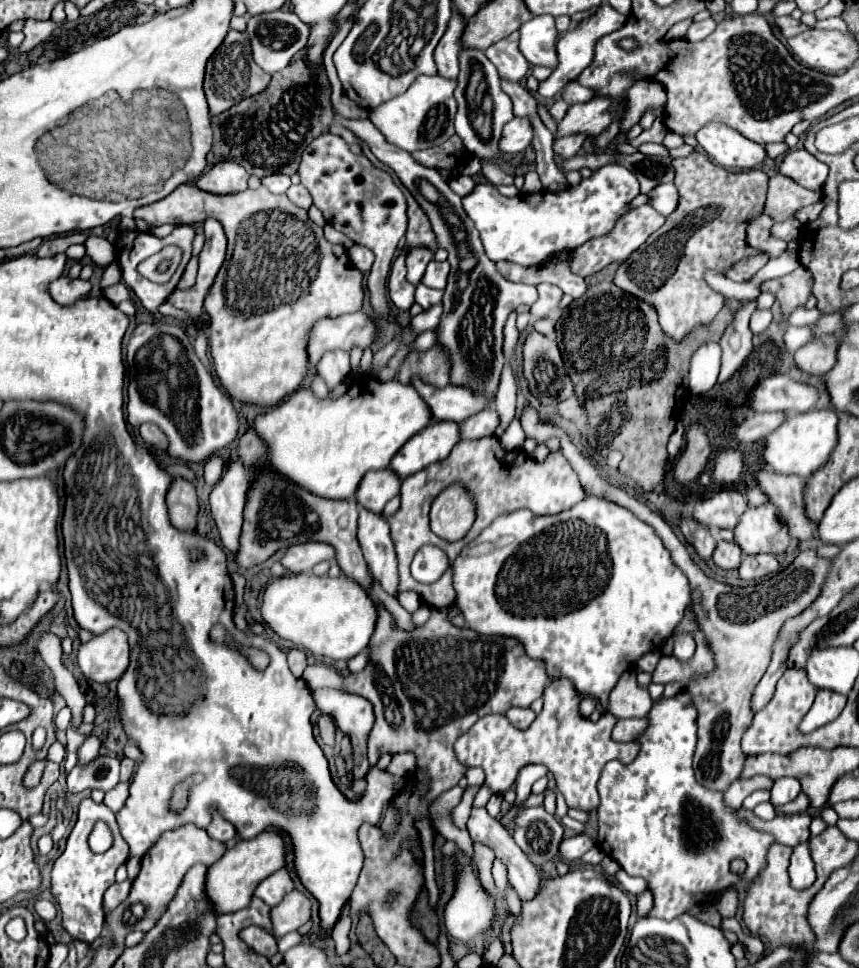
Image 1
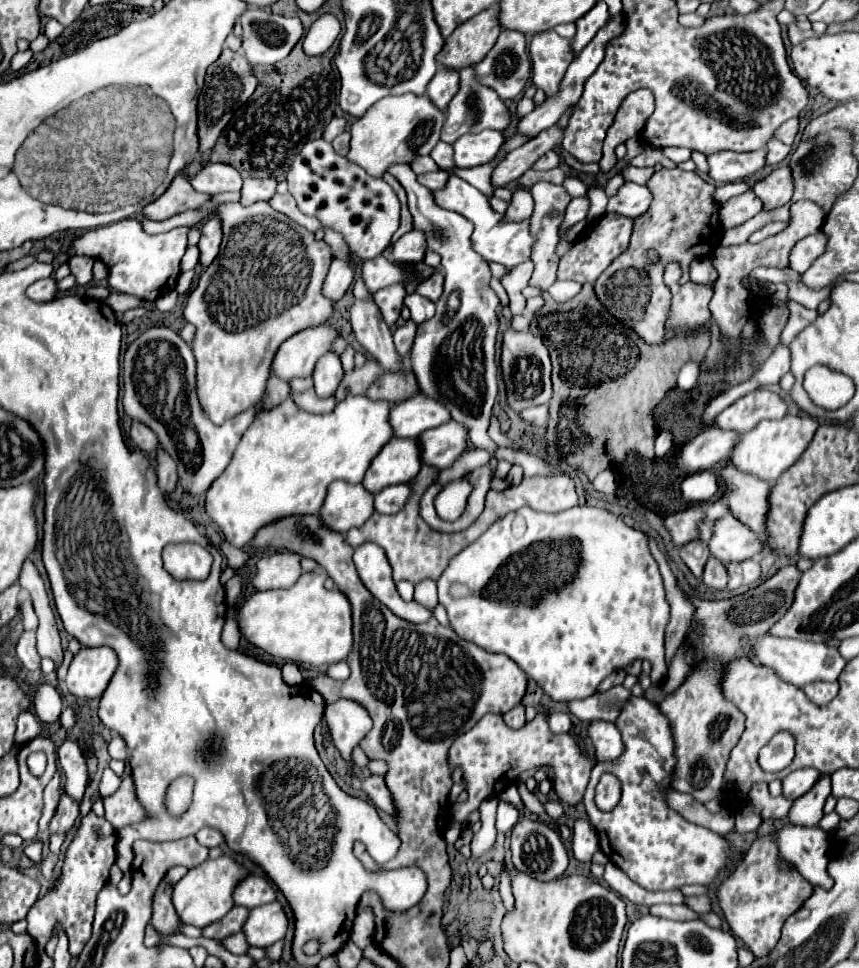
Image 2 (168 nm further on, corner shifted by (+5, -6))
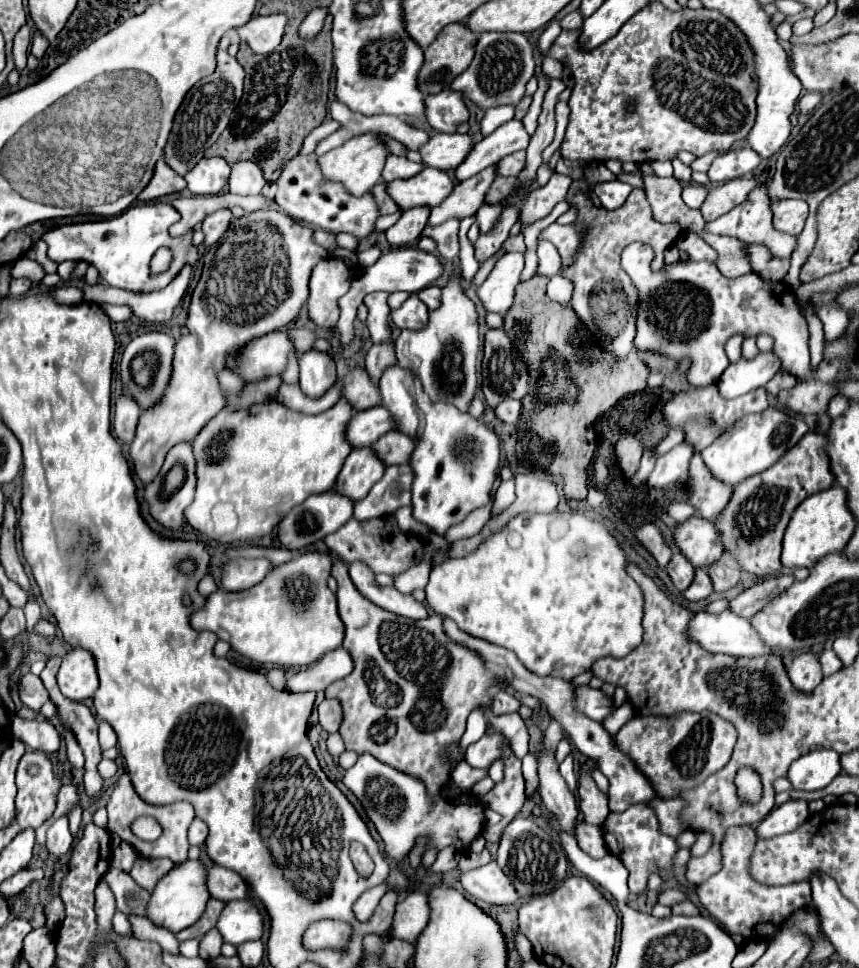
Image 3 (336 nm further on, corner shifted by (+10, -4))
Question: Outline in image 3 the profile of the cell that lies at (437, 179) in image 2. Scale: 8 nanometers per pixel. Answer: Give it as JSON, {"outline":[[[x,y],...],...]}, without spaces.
{"outline":[[[388,156],[388,162],[384,166],[384,172],[382,172],[382,178],[386,182],[392,182],[392,180],[408,180],[408,178],[414,178],[416,174],[420,174],[424,170],[424,164],[416,164],[416,162],[410,162],[402,156]]]}

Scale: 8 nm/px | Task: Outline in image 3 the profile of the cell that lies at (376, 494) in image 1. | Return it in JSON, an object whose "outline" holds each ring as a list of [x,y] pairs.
{"outline":[[[336,490],[314,494],[314,496],[306,498],[300,506],[294,506],[284,516],[284,520],[278,526],[280,542],[284,548],[290,548],[290,550],[308,548],[310,544],[324,540],[328,534],[336,532],[340,526],[344,526],[348,520],[352,520],[352,514],[354,514],[354,502],[350,498],[344,498],[344,494],[338,494]]]}

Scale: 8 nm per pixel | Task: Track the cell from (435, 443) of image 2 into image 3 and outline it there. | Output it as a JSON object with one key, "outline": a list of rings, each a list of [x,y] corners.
{"outline":[[[392,430],[392,432],[384,434],[384,438],[376,440],[372,444],[372,448],[386,464],[408,464],[412,458],[412,452],[416,448],[416,442],[412,436]]]}

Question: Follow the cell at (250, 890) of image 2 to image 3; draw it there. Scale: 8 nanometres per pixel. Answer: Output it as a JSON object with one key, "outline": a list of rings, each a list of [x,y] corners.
{"outline":[[[222,866],[208,868],[208,890],[214,898],[222,902],[248,898],[248,884],[234,870]]]}

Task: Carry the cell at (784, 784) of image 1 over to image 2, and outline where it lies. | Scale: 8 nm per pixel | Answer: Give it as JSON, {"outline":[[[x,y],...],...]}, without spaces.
{"outline":[[[801,768],[791,772],[789,776],[785,776],[783,780],[783,796],[795,800],[799,796],[803,796],[805,792],[809,792],[813,788],[813,784],[821,778],[823,774],[817,772],[815,768]]]}

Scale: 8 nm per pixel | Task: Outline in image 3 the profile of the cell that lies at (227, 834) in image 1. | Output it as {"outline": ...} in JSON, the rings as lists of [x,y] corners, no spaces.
{"outline":[[[194,818],[192,826],[188,830],[188,842],[192,846],[204,846],[206,838],[208,838],[208,826],[200,818]]]}

